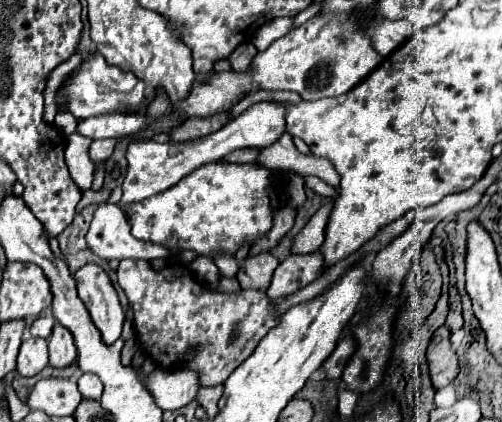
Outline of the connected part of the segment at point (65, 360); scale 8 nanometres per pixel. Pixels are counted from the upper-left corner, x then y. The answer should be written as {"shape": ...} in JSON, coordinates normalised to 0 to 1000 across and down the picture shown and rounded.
{"shape":[[[110,768],[98,796],[98,867],[133,872],[153,853],[153,825],[141,806],[141,791],[129,787],[122,768]]]}

